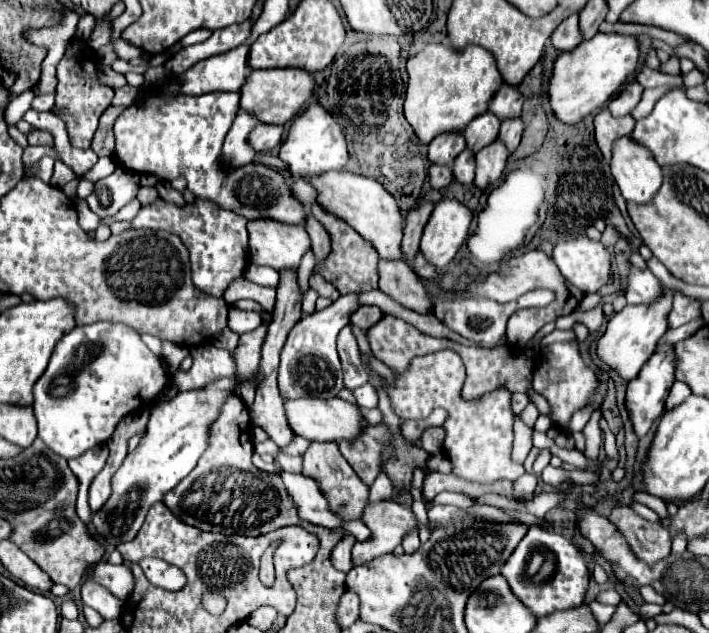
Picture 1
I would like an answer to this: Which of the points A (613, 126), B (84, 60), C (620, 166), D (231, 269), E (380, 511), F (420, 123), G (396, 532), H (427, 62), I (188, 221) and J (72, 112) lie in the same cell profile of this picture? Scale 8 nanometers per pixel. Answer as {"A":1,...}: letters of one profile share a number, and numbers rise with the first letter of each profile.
{"A":1,"B":2,"C":3,"D":4,"E":5,"F":6,"G":5,"H":6,"I":4,"J":2}

